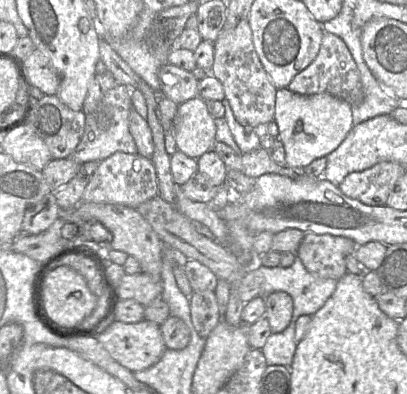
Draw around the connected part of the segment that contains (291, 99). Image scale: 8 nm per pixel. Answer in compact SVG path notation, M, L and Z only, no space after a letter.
M287 87L276 90L274 120L278 125L278 137L285 149L286 164L293 169L303 169L317 158L326 157L344 140L353 127L352 106L328 93L301 95Z

